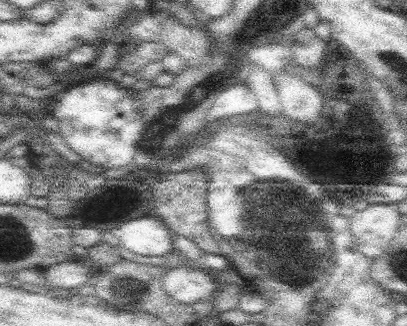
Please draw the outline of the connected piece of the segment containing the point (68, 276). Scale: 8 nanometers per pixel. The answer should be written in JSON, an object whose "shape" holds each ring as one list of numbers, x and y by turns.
{"shape":[[71,259,47,268,43,274,49,285,69,290,85,285,91,276,87,267,83,266,81,262,73,262]]}

